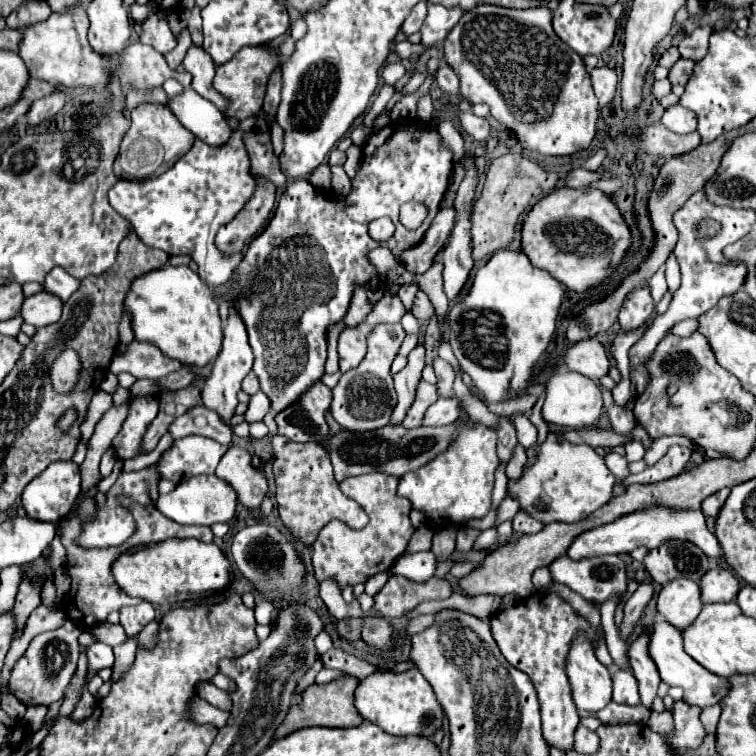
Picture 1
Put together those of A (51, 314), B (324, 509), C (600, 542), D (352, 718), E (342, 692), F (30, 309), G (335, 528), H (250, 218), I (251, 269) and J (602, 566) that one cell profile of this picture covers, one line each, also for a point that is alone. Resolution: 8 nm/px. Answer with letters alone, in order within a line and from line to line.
A F
B
C
D E
G
H
I
J

